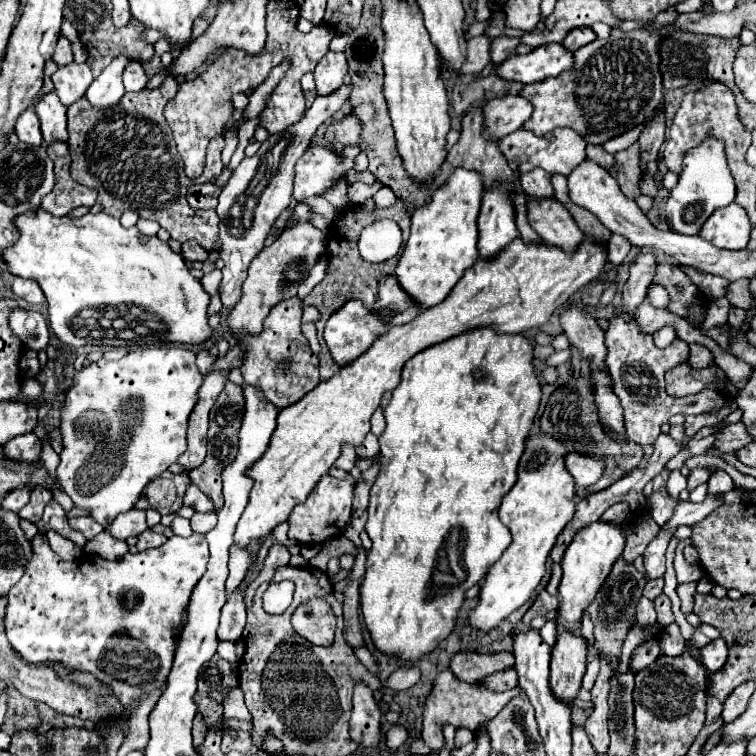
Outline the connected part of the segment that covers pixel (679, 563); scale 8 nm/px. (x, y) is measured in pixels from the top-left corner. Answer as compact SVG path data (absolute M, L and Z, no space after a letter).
M686 538L685 540L680 541L676 549L676 556L673 565L678 584L698 581L701 578L700 566L692 566L690 563L686 562L684 558L683 550L690 544L690 538Z

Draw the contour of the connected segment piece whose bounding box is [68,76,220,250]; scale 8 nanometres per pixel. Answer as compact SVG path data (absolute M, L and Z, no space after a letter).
M168 76L164 82L154 90L142 90L136 94L124 94L116 106L110 108L94 108L84 96L68 106L68 148L72 154L72 178L78 184L86 184L98 192L98 202L104 206L104 212L120 218L124 210L136 210L142 218L158 222L166 228L174 240L186 242L196 240L202 248L212 250L212 244L218 240L218 214L214 210L194 210L186 202L186 190L196 182L184 176L182 160L176 150L172 130L162 114L168 100L172 100L178 92L176 78Z

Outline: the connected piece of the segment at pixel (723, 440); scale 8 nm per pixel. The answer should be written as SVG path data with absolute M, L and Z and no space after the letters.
M736 422L736 424L730 424L716 434L716 442L712 448L718 452L734 452L750 442L752 442L752 436L748 436L744 424Z

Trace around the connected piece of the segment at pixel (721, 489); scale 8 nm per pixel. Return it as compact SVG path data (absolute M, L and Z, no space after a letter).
M719 470L712 474L707 482L707 486L708 494L725 493L728 491L728 486L733 486L734 489L733 480L723 470Z

